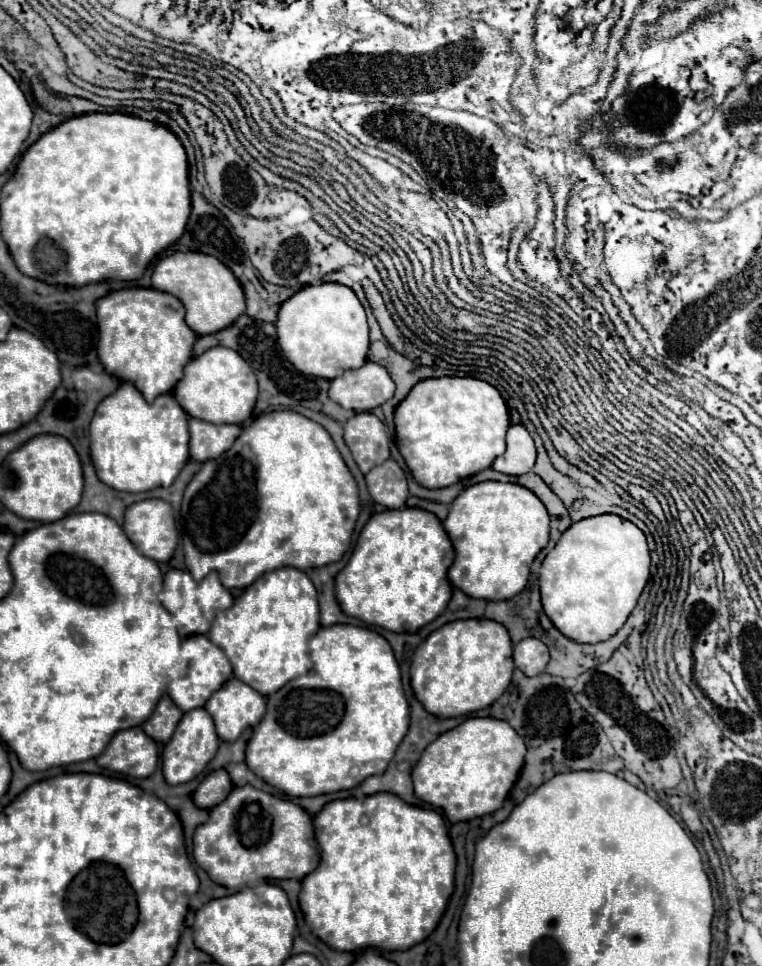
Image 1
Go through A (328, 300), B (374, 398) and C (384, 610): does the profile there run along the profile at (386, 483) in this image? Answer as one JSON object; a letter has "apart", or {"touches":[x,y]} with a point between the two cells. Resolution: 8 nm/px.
{"A":"apart","B":"apart","C":{"touches":[393,508]}}

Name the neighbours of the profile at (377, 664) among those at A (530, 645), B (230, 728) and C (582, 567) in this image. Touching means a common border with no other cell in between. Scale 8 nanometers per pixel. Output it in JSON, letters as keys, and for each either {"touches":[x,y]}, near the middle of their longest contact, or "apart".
{"A":"apart","B":{"touches":[263,714]},"C":"apart"}

